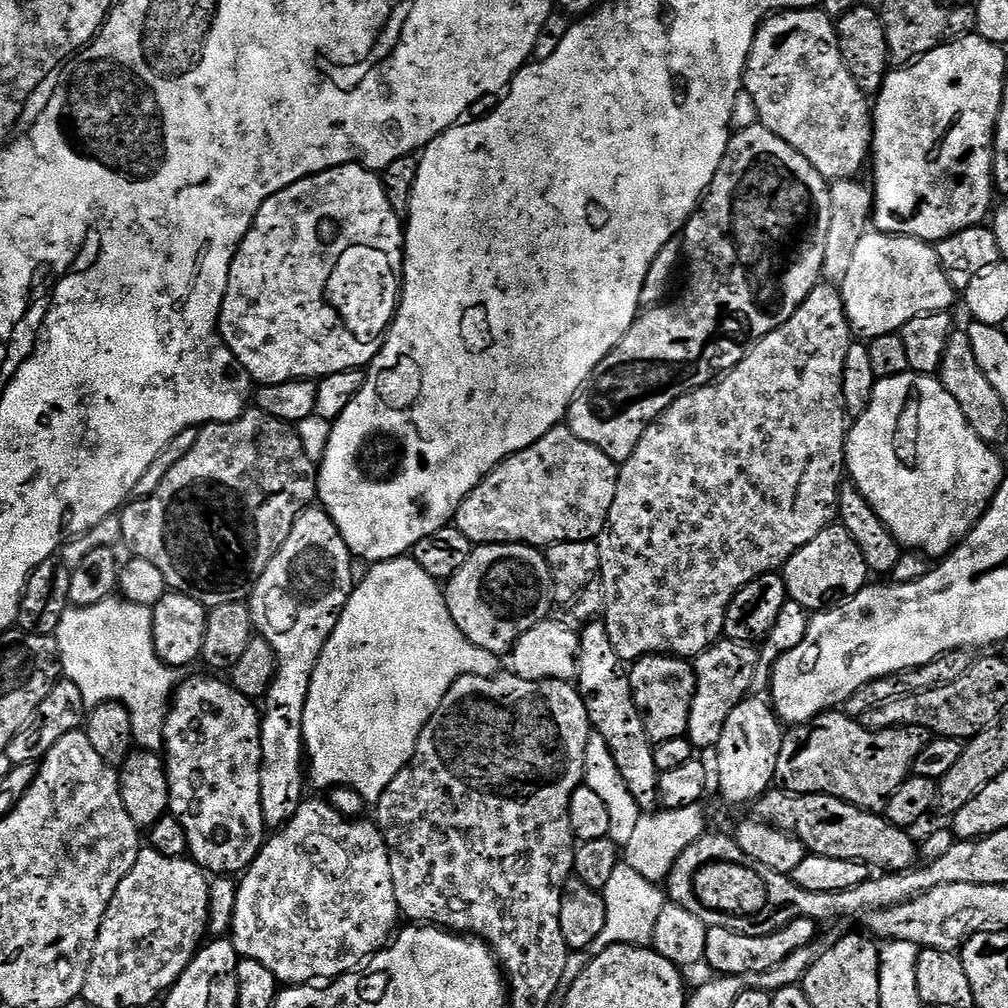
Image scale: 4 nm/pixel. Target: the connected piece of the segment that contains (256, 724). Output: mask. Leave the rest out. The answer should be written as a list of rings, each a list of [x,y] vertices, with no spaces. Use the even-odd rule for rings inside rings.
[[[192,676],[188,681],[177,687],[168,710],[168,716],[164,719],[164,747],[163,755],[166,757],[168,769],[168,781],[170,782],[170,802],[168,803],[171,815],[182,822],[182,830],[186,830],[186,842],[188,843],[188,856],[195,860],[199,868],[209,874],[215,874],[220,878],[232,878],[242,874],[254,862],[254,858],[260,853],[260,847],[266,839],[266,825],[262,818],[262,742],[260,741],[260,721],[262,712],[259,707],[246,694],[234,690],[234,686],[227,679],[215,680],[212,676]]]

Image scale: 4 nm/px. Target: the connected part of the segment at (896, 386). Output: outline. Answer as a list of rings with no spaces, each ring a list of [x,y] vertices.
[[[911,370],[898,374],[894,378],[877,380],[874,386],[874,398],[870,398],[870,406],[866,406],[866,410],[859,413],[855,420],[849,427],[848,438],[844,446],[846,472],[856,488],[870,502],[870,506],[878,514],[878,518],[882,518],[882,522],[886,522],[886,526],[894,534],[896,541],[905,549],[923,552],[929,558],[943,558],[949,552],[953,552],[972,533],[972,528],[982,519],[984,511],[991,506],[992,499],[995,498],[996,492],[1000,488],[1000,483],[1006,478],[1006,472],[1000,465],[995,450],[992,449],[995,447],[974,432],[970,422],[966,420],[966,414],[962,414],[962,406],[958,406],[958,402],[954,402],[954,398],[950,398],[950,394],[940,385],[940,381],[935,375],[921,376],[919,372]]]

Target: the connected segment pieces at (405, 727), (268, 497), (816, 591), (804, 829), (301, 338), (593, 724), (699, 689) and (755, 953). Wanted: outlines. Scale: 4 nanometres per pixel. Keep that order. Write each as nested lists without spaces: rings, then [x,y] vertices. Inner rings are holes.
[[[399,556],[396,560],[383,560],[381,564],[373,564],[371,567],[367,563],[356,562],[352,566],[352,575],[359,578],[358,583],[353,587],[350,598],[338,618],[338,626],[334,626],[318,658],[318,666],[310,682],[310,694],[306,698],[306,714],[304,715],[306,772],[310,777],[311,787],[313,784],[316,788],[326,788],[326,790],[352,788],[362,796],[365,802],[375,806],[382,798],[386,786],[390,786],[390,782],[394,782],[394,778],[398,778],[398,774],[410,762],[426,722],[430,722],[434,710],[438,710],[446,690],[450,690],[452,683],[460,676],[495,676],[501,671],[502,665],[500,665],[501,657],[497,653],[474,646],[474,642],[470,642],[462,634],[462,630],[458,630],[448,609],[448,603],[444,600],[441,585],[433,576],[426,574],[426,570],[422,570],[422,566],[418,566],[416,560],[408,556]]]
[[[252,406],[245,410],[237,420],[203,425],[197,431],[194,446],[190,446],[190,454],[186,454],[186,458],[181,458],[171,468],[170,474],[166,474],[166,478],[162,478],[158,490],[154,490],[154,494],[149,496],[141,496],[125,503],[119,513],[120,534],[123,543],[125,545],[128,543],[133,557],[146,558],[146,562],[150,562],[152,565],[158,566],[158,570],[162,570],[162,578],[168,583],[169,589],[187,592],[190,598],[202,602],[207,609],[217,608],[226,602],[235,600],[244,602],[251,597],[258,578],[262,578],[262,574],[266,570],[266,566],[270,566],[274,554],[278,554],[278,550],[284,545],[286,538],[290,538],[290,530],[294,526],[294,522],[300,517],[301,512],[317,499],[317,496],[318,464],[317,461],[310,458],[310,454],[306,454],[306,450],[302,446],[302,438],[298,438],[295,427],[286,423],[285,420],[279,420],[266,414],[261,408]]]
[[[839,522],[822,530],[818,538],[806,542],[802,550],[794,553],[784,563],[782,575],[789,601],[793,605],[801,604],[804,608],[812,608],[811,610],[823,609],[841,598],[857,596],[870,580],[866,558],[862,556],[862,550],[858,550],[858,542],[850,538],[850,534]]]
[[[769,790],[756,800],[754,809],[759,819],[789,832],[804,843],[813,856],[857,860],[884,872],[904,872],[917,867],[918,844],[912,841],[912,832],[888,821],[887,815],[869,812],[837,796],[817,792],[793,794],[787,790]]]
[[[343,164],[337,168],[327,168],[324,172],[315,172],[278,190],[278,194],[262,202],[250,230],[242,238],[232,259],[230,278],[220,311],[220,336],[257,385],[323,378],[342,370],[363,369],[371,365],[372,359],[380,353],[381,343],[392,323],[392,317],[396,315],[402,291],[396,285],[396,252],[404,252],[404,230],[401,213],[396,212],[394,206],[390,206],[390,198],[386,198],[383,179],[373,169],[364,168],[361,164]],[[352,244],[360,244],[356,252],[363,252],[360,260],[364,260],[364,280],[360,280],[360,264],[340,264],[340,252],[344,252],[344,248],[352,248]],[[388,256],[392,256],[392,288],[384,288],[384,284],[388,284]]]
[[[603,619],[588,621],[579,629],[578,635],[580,637],[578,687],[588,711],[591,731],[603,738],[606,746],[610,746],[610,754],[614,754],[614,766],[618,766],[622,782],[626,782],[626,788],[630,790],[630,794],[634,794],[634,802],[638,802],[642,810],[655,809],[661,803],[661,773],[658,766],[654,766],[654,745],[646,734],[642,714],[634,702],[628,677],[629,669],[614,650],[614,646],[610,646],[610,634]]]
[[[721,639],[719,642],[706,649],[704,653],[695,657],[694,667],[696,670],[696,693],[694,694],[694,706],[690,706],[690,722],[688,723],[688,741],[693,749],[715,749],[722,735],[722,728],[726,718],[739,703],[745,700],[753,690],[752,683],[756,680],[756,671],[760,668],[760,656],[755,652],[752,644],[743,644],[740,640]]]
[[[798,918],[782,930],[765,936],[738,934],[734,930],[725,928],[708,928],[703,963],[709,964],[714,970],[713,973],[722,976],[762,974],[766,970],[778,966],[778,962],[786,962],[786,958],[790,958],[790,954],[794,954],[794,950],[802,950],[813,943],[817,939],[816,928],[818,928],[817,921],[810,918]]]

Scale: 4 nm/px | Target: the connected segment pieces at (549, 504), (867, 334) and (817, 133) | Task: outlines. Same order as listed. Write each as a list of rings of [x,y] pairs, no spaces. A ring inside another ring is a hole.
[[[557,426],[551,428],[546,434],[542,434],[542,438],[538,438],[538,442],[526,446],[526,450],[518,450],[513,456],[506,457],[494,471],[486,474],[482,478],[482,482],[478,486],[474,486],[471,494],[464,499],[462,506],[458,506],[454,517],[454,527],[462,530],[462,534],[466,534],[466,538],[470,538],[470,542],[474,546],[481,544],[530,544],[533,548],[544,550],[547,549],[549,544],[557,544],[558,542],[596,540],[600,533],[604,531],[608,515],[610,514],[610,506],[614,506],[617,475],[617,461],[611,460],[598,446],[592,446],[590,442],[584,442],[582,438],[578,438],[578,434],[574,434],[568,427]]]
[[[875,230],[865,232],[858,242],[840,289],[848,325],[865,341],[882,334],[899,333],[910,318],[927,312],[949,311],[958,295],[956,285],[929,241]]]
[[[819,7],[777,12],[761,24],[744,67],[742,88],[747,96],[754,98],[754,106],[758,106],[759,123],[774,130],[774,134],[784,142],[790,142],[790,146],[808,159],[825,180],[859,177],[864,163],[867,160],[869,163],[874,131],[870,100],[843,60],[833,17]]]

